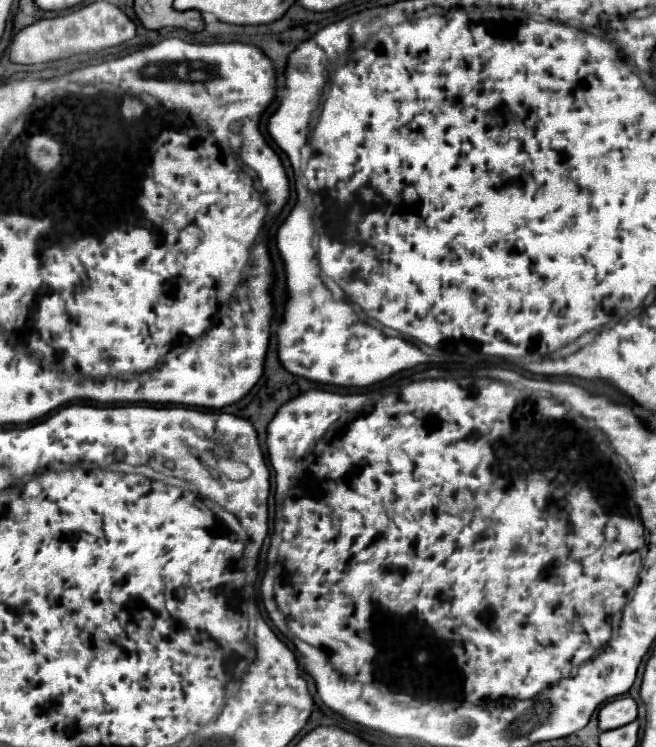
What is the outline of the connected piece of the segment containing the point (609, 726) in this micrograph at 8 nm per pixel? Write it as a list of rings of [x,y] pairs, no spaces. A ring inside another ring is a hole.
[[[616,698],[606,702],[598,712],[598,728],[600,730],[614,730],[626,726],[636,720],[636,702],[632,698]]]

